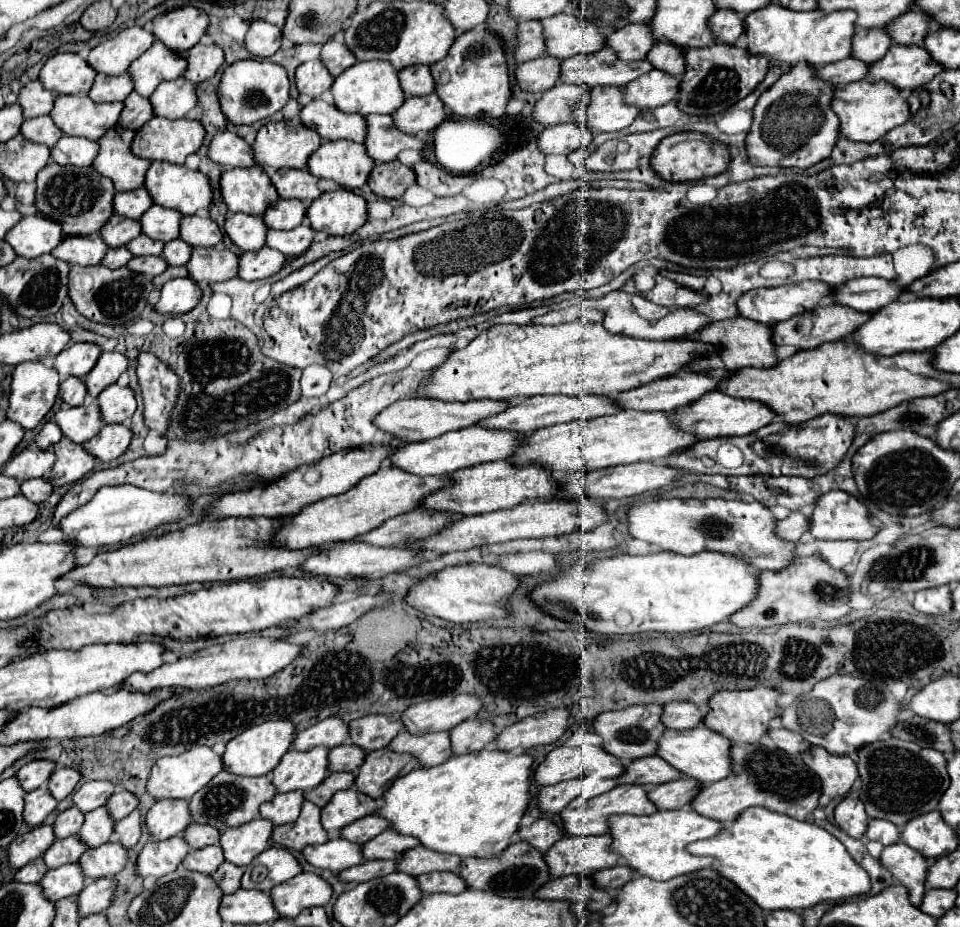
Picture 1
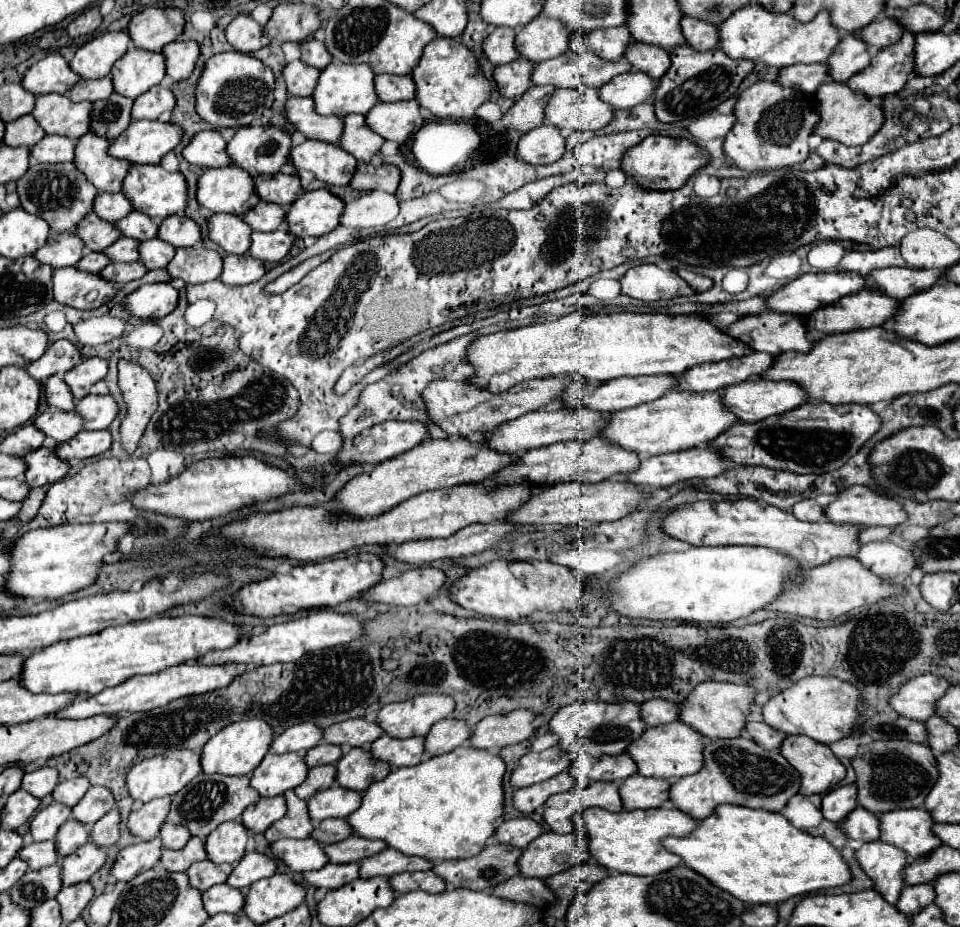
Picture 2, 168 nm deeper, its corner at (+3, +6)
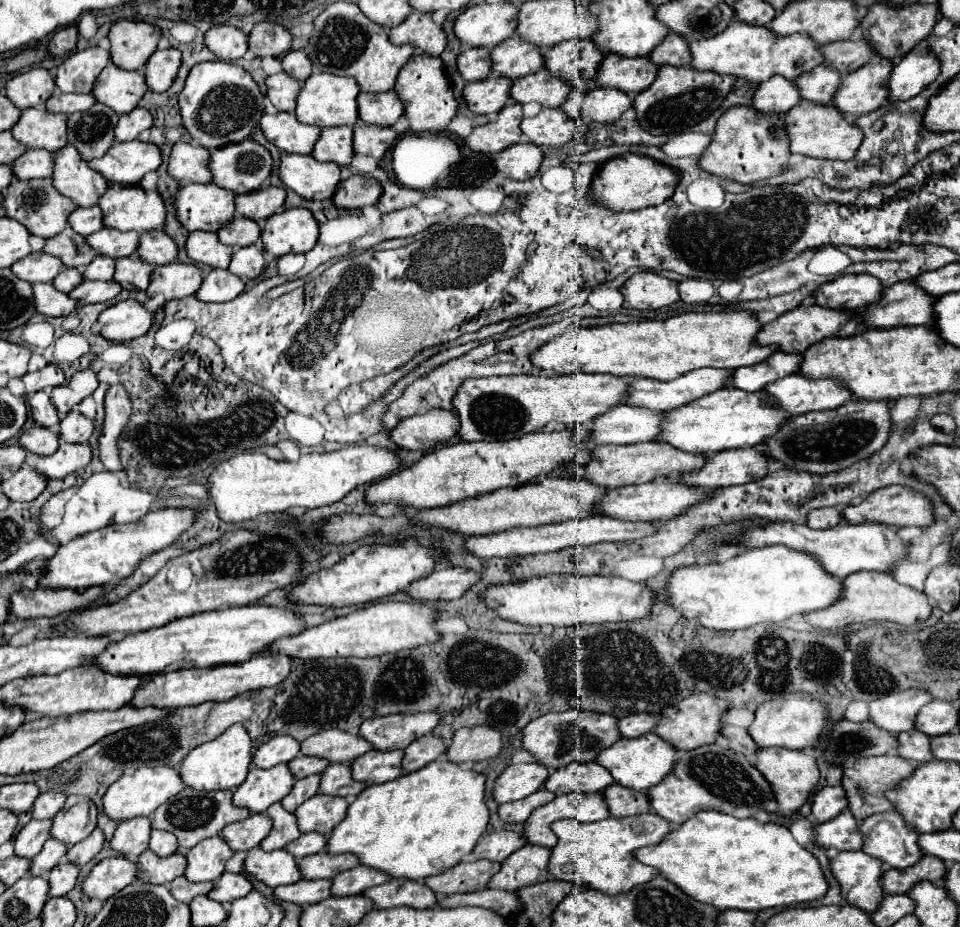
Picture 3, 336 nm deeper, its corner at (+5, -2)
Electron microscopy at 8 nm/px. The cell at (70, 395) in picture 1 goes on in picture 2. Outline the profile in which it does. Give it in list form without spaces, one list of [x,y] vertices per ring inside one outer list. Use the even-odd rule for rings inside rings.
[[[54,375],[46,381],[44,385],[46,391],[46,401],[52,407],[58,407],[62,411],[72,411],[74,409],[74,397],[70,395],[70,387],[60,375]]]

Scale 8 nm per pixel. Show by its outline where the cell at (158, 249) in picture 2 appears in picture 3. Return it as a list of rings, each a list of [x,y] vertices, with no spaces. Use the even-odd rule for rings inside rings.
[[[122,257],[116,261],[116,271],[114,271],[114,281],[122,285],[122,289],[128,291],[144,291],[150,283],[150,273],[154,271],[152,265],[142,263],[140,259],[130,259]]]

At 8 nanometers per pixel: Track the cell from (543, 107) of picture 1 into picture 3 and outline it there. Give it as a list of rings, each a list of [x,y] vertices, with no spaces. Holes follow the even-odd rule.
[[[506,103],[494,121],[476,127],[472,135],[464,139],[464,143],[478,153],[500,153],[506,147],[522,141],[522,131],[520,131],[520,121],[522,121],[522,105],[516,103]]]

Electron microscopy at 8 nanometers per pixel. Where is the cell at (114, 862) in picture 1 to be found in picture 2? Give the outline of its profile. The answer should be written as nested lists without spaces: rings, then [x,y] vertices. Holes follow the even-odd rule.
[[[86,843],[76,853],[66,855],[62,863],[62,881],[64,885],[76,885],[88,881],[100,867],[106,863],[106,849]]]

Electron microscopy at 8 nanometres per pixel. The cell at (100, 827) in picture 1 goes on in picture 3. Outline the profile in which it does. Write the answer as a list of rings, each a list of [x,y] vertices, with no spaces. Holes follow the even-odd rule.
[[[48,839],[42,847],[42,851],[32,859],[32,865],[30,865],[30,873],[36,875],[36,877],[44,877],[50,873],[50,869],[60,863],[64,859],[68,851],[68,845],[64,847],[60,841],[56,839]]]

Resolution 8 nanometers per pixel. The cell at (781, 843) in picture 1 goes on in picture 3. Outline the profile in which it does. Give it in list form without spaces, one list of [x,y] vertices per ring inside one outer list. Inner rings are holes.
[[[700,811],[664,837],[662,843],[642,847],[634,857],[658,869],[694,901],[704,901],[720,911],[760,911],[768,907],[792,907],[820,899],[828,883],[816,857],[796,843],[784,825],[736,819],[718,811]]]

